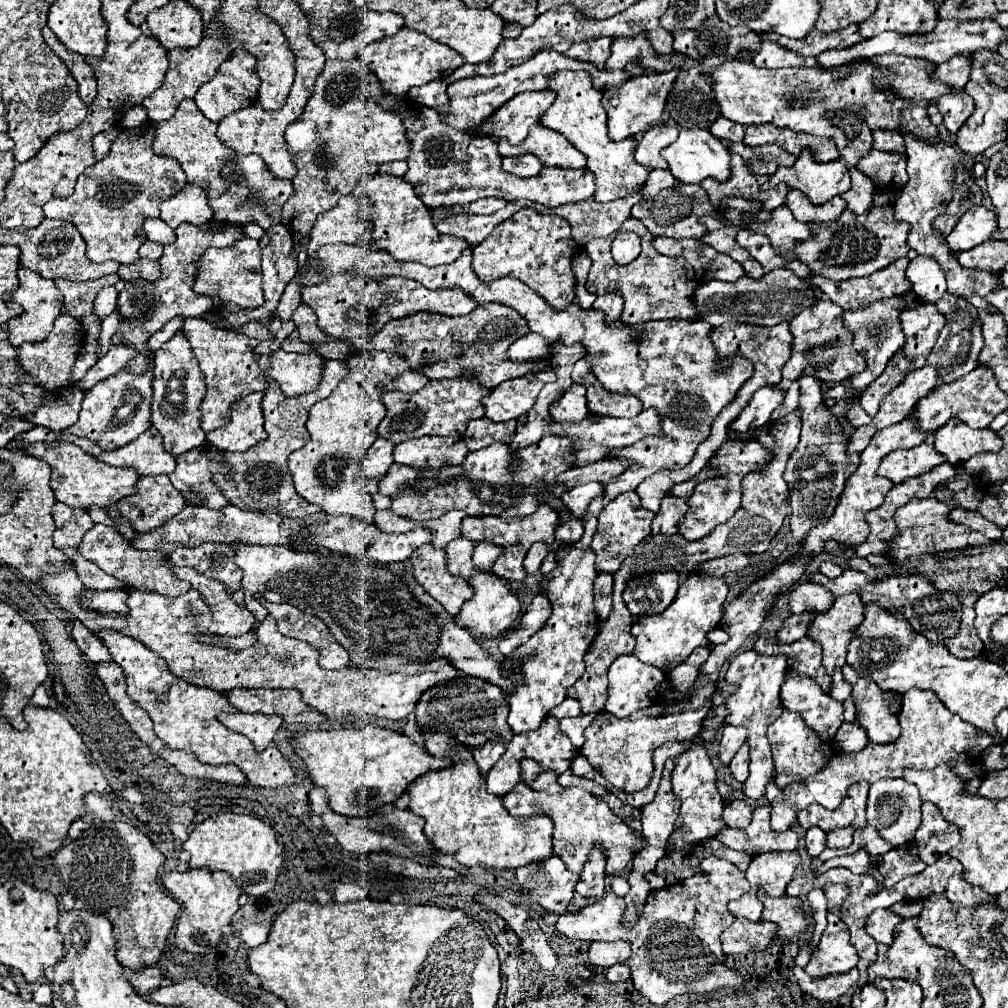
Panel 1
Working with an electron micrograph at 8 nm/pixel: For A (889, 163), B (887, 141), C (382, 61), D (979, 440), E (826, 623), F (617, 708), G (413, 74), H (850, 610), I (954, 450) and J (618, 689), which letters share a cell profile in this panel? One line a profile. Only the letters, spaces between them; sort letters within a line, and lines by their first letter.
A
B
C G
D I
E H
F J

